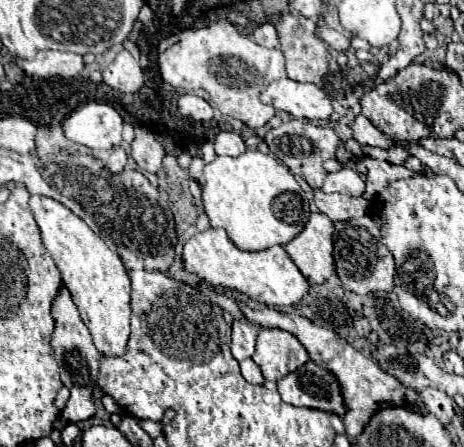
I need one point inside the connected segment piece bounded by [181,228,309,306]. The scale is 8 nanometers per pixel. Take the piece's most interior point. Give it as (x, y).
(269, 277)

